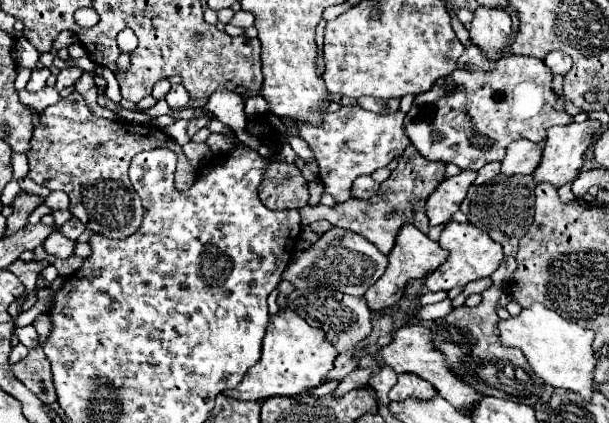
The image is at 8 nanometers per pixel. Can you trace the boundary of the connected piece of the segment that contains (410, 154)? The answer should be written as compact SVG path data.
M408 145L398 159L398 167L380 185L380 189L384 189L384 191L380 191L378 195L374 195L372 199L366 199L366 201L348 199L346 203L340 203L334 207L306 205L304 209L300 209L301 224L307 226L318 220L330 221L332 225L336 225L344 231L362 235L364 239L374 243L380 253L388 255L396 243L396 235L402 229L402 225L410 223L410 225L418 227L422 233L428 233L430 225L428 225L428 217L424 213L424 205L426 205L426 199L430 197L430 193L446 179L444 173L446 173L446 163L422 159L422 155L418 155L418 151L412 145Z

